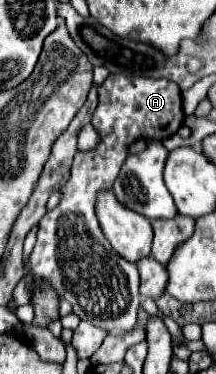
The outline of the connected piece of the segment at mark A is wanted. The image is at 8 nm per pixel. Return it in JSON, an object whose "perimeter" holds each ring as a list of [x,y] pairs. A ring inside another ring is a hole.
{"perimeter":[[[109,74],[105,82],[99,86],[99,104],[95,110],[95,116],[91,118],[93,128],[99,134],[99,144],[87,152],[77,150],[73,166],[71,166],[71,176],[67,184],[61,188],[61,202],[49,210],[37,224],[37,242],[31,252],[29,264],[33,268],[33,274],[39,280],[47,280],[61,298],[69,300],[73,306],[73,312],[81,320],[91,320],[91,324],[103,328],[109,334],[125,334],[135,328],[137,324],[137,314],[141,308],[139,302],[139,272],[137,266],[121,260],[121,256],[111,248],[107,238],[101,232],[99,220],[95,216],[95,202],[99,192],[105,192],[113,186],[113,180],[119,174],[119,168],[129,156],[129,146],[135,140],[165,140],[167,138],[167,126],[169,126],[169,136],[173,136],[181,124],[183,124],[183,108],[181,108],[181,88],[167,80],[167,78],[135,78],[135,76],[115,76]]]}

